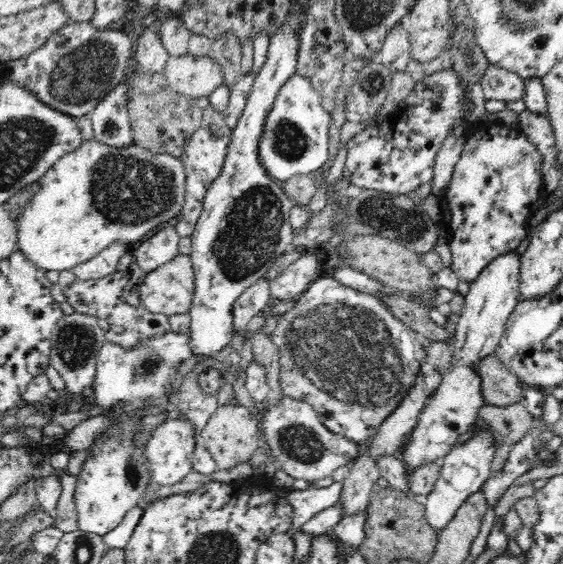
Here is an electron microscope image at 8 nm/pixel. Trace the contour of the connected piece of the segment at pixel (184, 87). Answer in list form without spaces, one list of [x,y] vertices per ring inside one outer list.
[[[172,55],[164,69],[166,85],[187,97],[209,95],[225,84],[221,65],[210,55]]]

